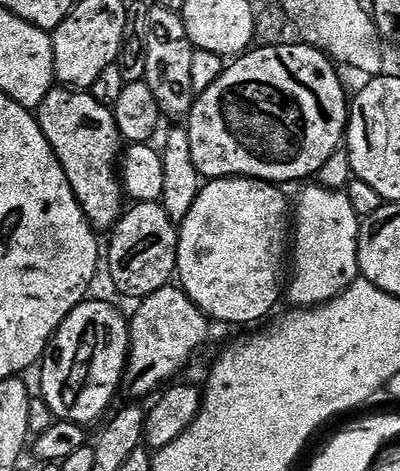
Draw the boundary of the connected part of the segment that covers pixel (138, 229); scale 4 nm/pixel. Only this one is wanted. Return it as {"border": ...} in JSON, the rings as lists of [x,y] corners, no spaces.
{"border":[[[138,201],[130,204],[122,212],[117,224],[111,230],[113,238],[109,241],[109,277],[113,285],[125,297],[140,299],[159,291],[174,280],[177,272],[177,234],[178,226],[168,217],[164,207],[155,201]]]}

